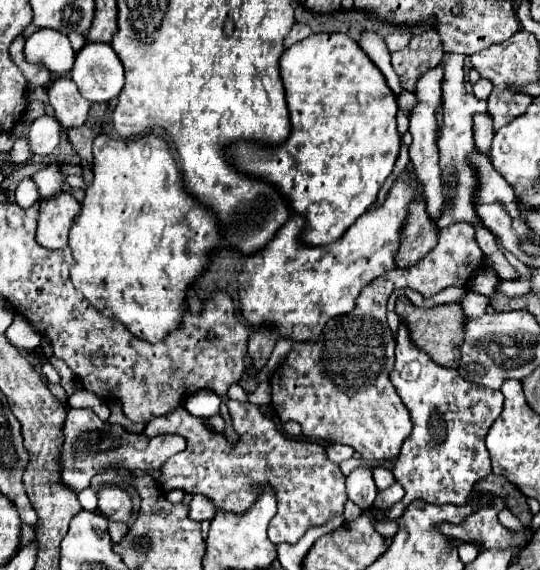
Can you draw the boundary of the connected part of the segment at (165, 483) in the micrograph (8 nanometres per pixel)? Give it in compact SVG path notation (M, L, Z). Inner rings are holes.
M229 401L229 413L239 433L237 445L229 445L223 435L209 431L205 421L193 417L183 407L147 423L147 437L179 433L187 439L187 449L161 465L161 475L157 479L161 491L181 489L191 495L199 493L211 499L215 509L239 515L257 501L259 489L265 485L277 497L277 513L269 523L269 541L275 545L297 543L307 529L323 525L335 513L343 513L347 501L345 475L317 441L283 437L275 423L253 403Z

